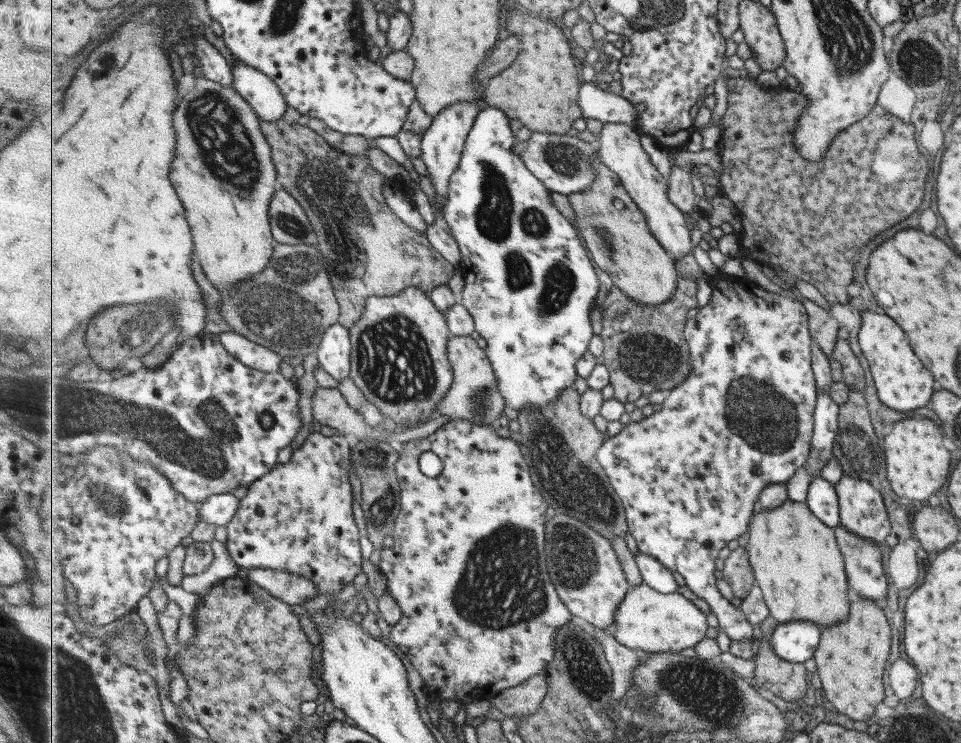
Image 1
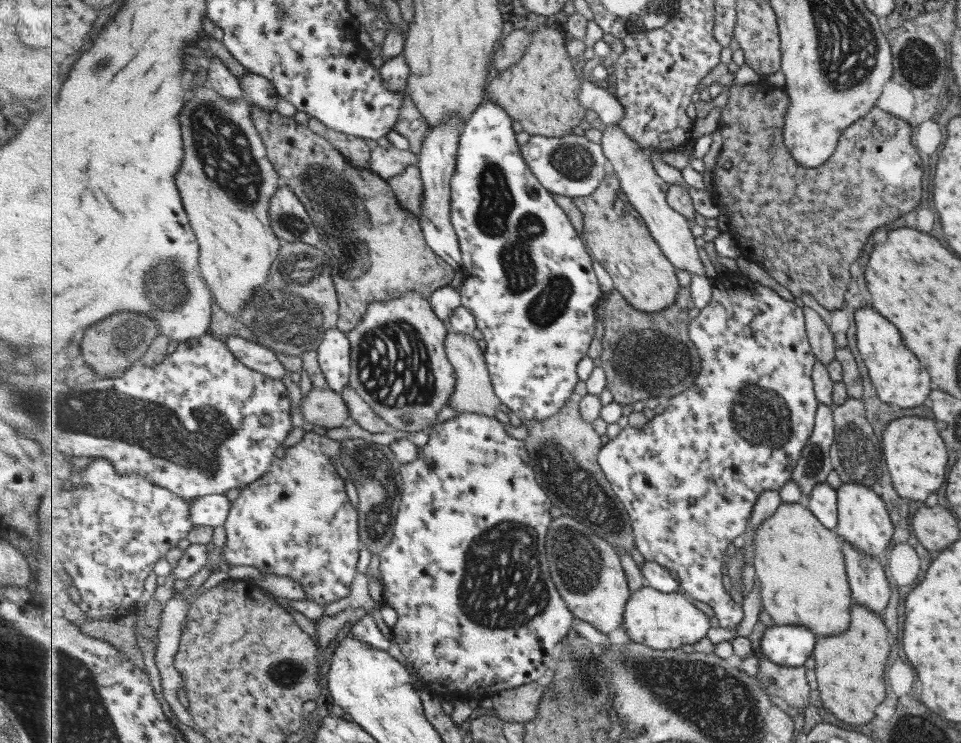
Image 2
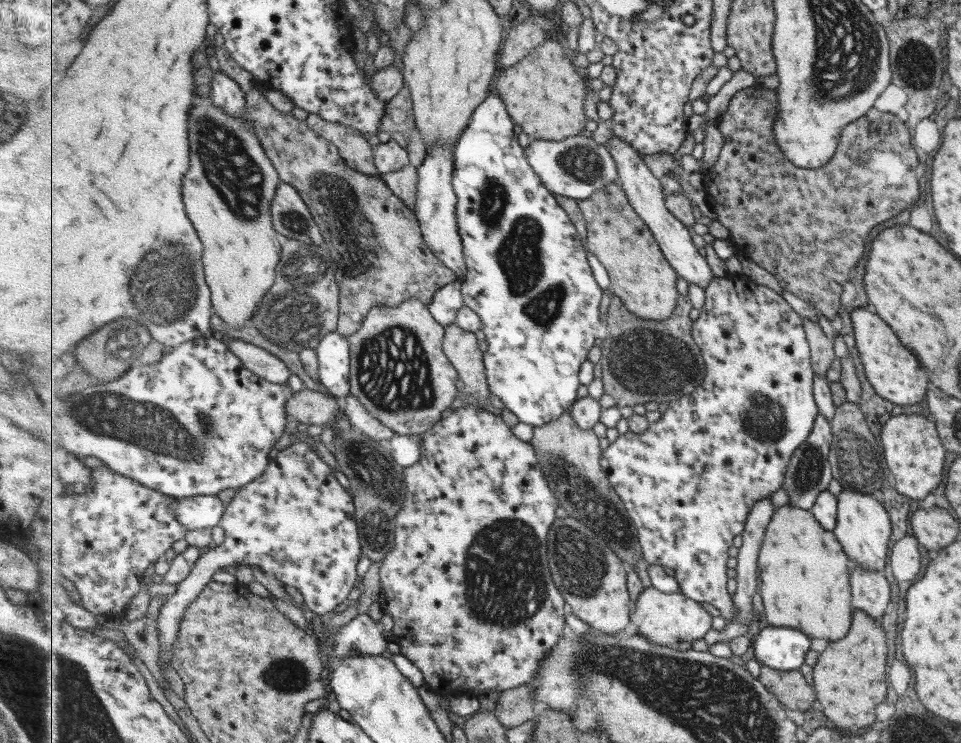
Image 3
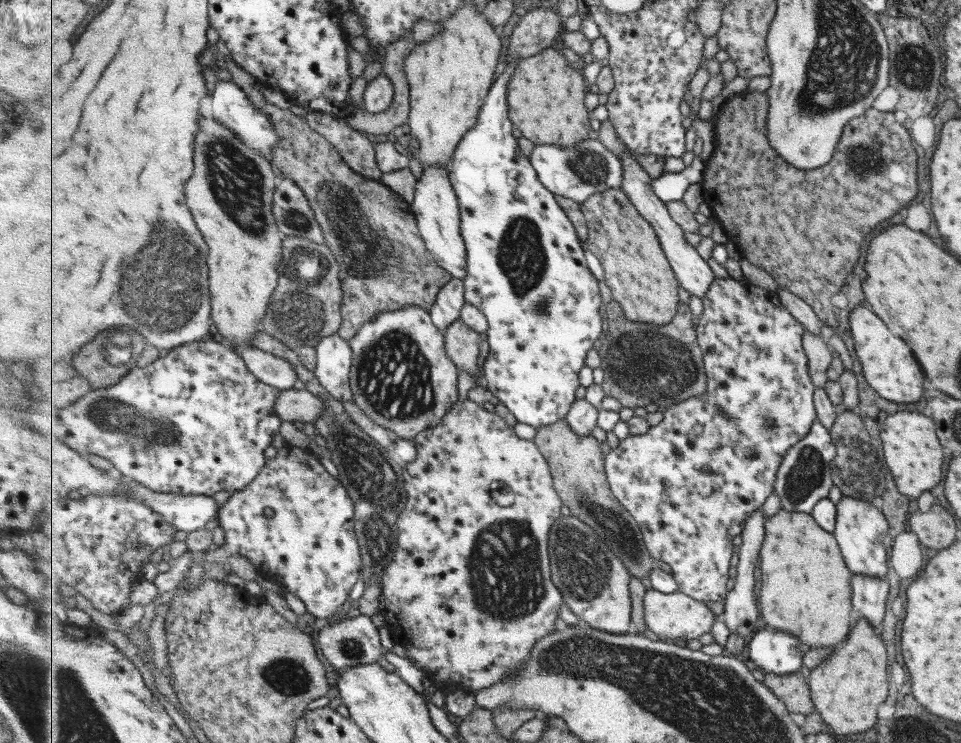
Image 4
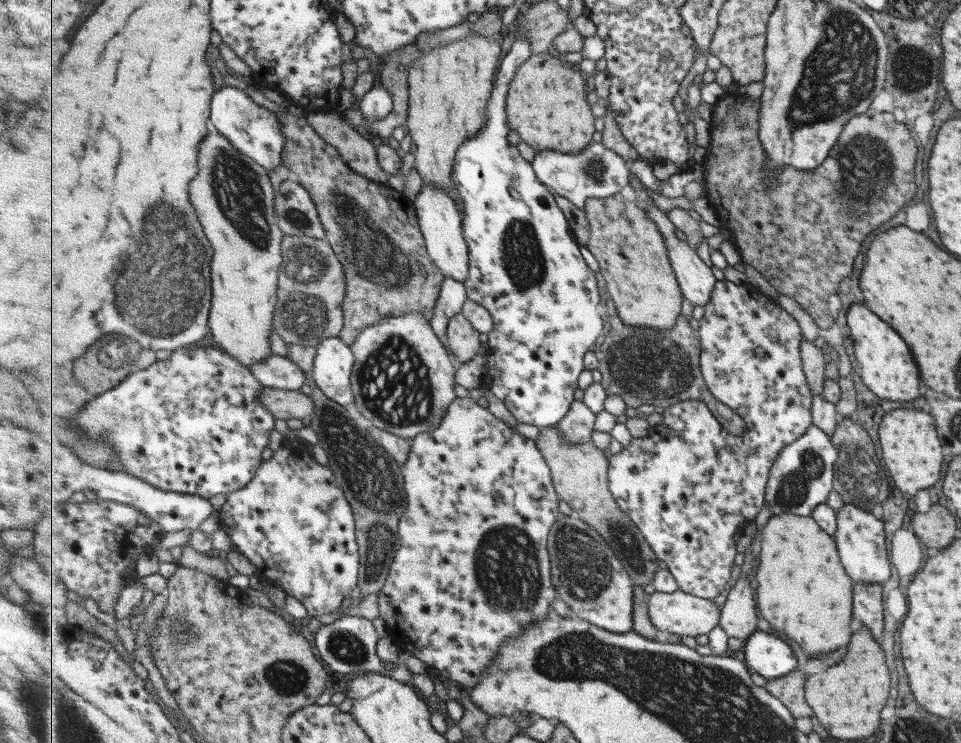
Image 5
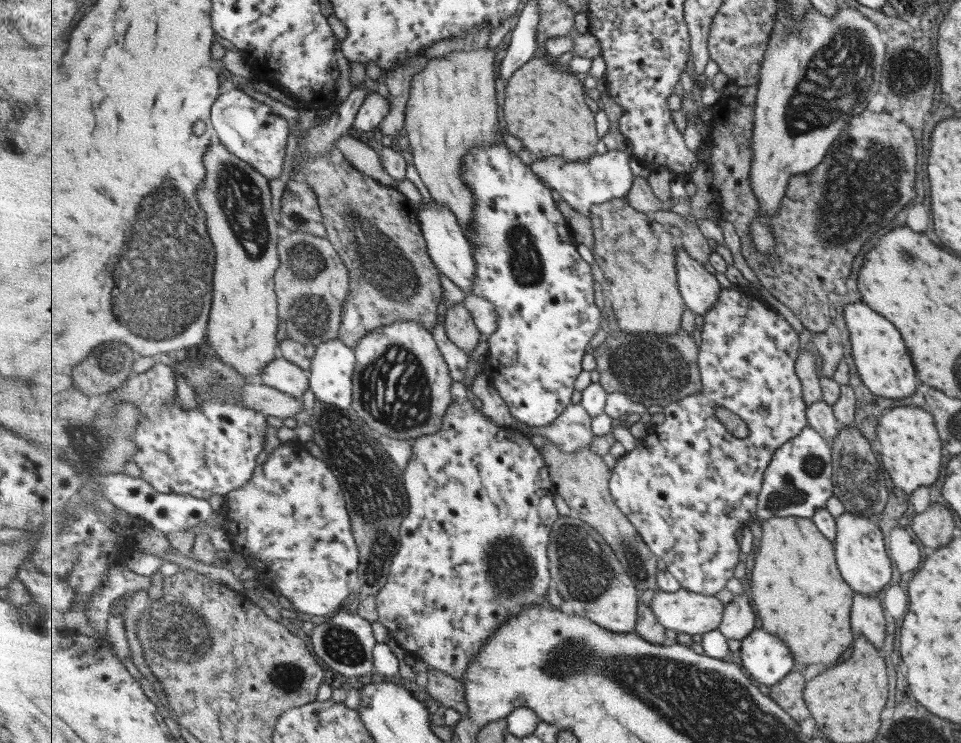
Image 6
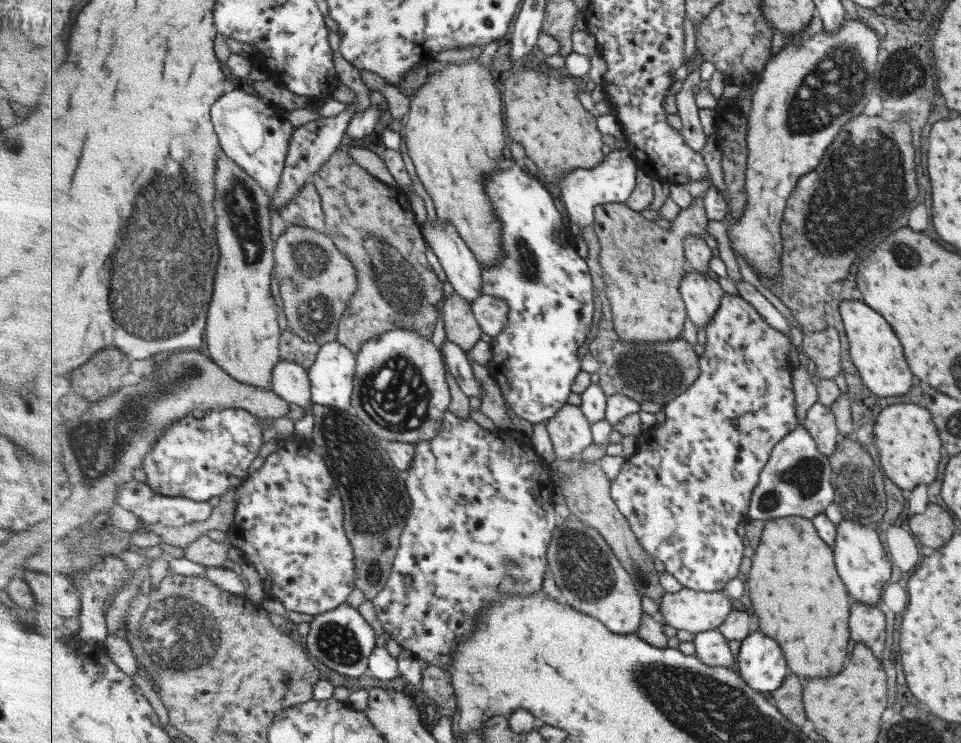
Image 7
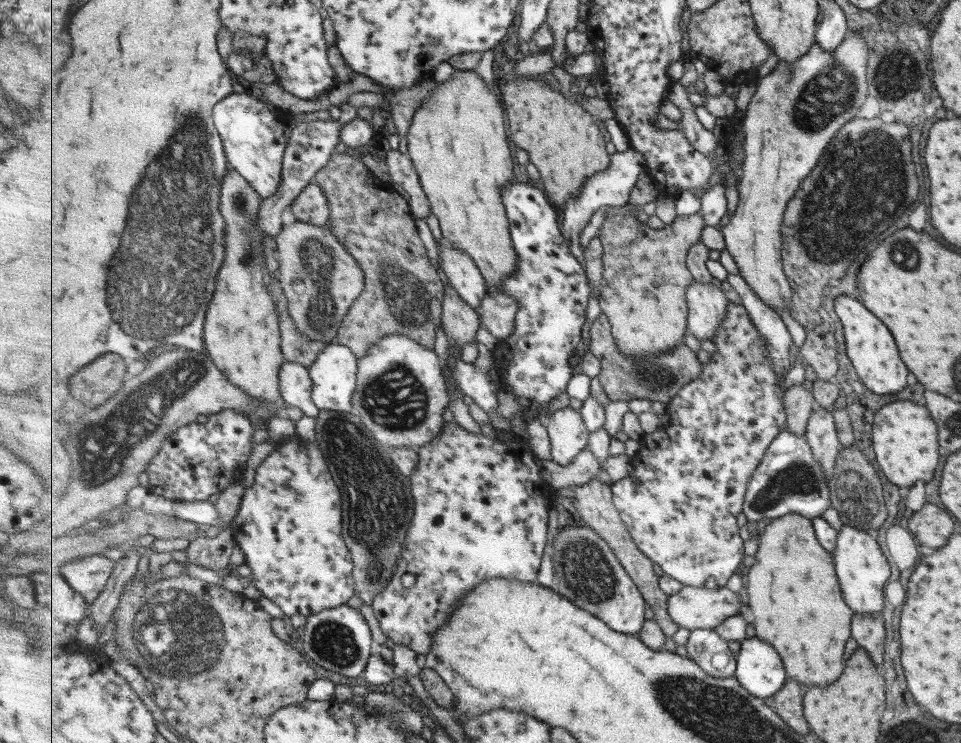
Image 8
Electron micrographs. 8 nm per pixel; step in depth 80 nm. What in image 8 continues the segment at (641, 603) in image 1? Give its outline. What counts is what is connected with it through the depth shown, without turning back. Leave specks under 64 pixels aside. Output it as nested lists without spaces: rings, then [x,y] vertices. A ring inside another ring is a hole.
[[[684,586],[668,600],[668,611],[681,627],[691,630],[716,629],[741,612],[741,598],[729,588]]]

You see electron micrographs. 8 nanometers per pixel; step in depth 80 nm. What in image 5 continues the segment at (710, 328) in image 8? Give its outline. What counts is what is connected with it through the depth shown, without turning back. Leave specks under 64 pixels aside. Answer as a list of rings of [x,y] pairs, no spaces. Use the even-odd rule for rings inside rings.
[[[631,173],[630,186],[634,189],[637,202],[648,212],[648,216],[657,223],[657,226],[660,227],[660,231],[664,235],[666,246],[668,247],[668,255],[680,282],[680,287],[684,292],[684,298],[689,300],[693,305],[705,307],[711,300],[713,289],[716,288],[716,284],[718,283],[717,278],[713,276],[713,270],[699,258],[699,254],[695,252],[695,249],[687,241],[677,238],[677,226],[667,216],[667,212],[657,206],[656,200],[650,195],[650,192],[646,189],[646,185],[639,180],[639,176]]]

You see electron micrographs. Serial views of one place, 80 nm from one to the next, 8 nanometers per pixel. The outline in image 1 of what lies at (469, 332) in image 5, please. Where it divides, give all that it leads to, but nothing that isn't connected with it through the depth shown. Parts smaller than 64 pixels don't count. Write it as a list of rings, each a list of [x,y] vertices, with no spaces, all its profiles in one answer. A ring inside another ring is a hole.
[[[455,336],[449,339],[448,357],[451,361],[455,381],[447,396],[437,406],[436,415],[446,415],[450,421],[465,419],[477,424],[493,424],[498,426],[498,421],[504,415],[506,400],[499,390],[497,375],[493,370],[486,349],[477,344],[477,339],[471,336]]]

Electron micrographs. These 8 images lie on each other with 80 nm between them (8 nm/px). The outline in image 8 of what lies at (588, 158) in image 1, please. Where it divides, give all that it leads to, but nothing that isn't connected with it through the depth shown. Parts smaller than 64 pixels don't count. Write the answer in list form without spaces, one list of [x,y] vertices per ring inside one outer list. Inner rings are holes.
[[[631,148],[625,152],[615,152],[612,154],[612,164],[607,172],[601,172],[593,178],[589,178],[589,182],[584,189],[578,194],[576,199],[568,202],[563,208],[562,230],[566,238],[566,243],[570,246],[573,254],[585,266],[585,256],[583,256],[584,247],[581,244],[581,235],[583,230],[587,228],[587,222],[591,222],[593,214],[597,212],[597,208],[601,206],[622,207],[630,202],[632,190],[636,188],[637,182],[640,182],[640,176],[647,168],[647,159],[641,151]]]

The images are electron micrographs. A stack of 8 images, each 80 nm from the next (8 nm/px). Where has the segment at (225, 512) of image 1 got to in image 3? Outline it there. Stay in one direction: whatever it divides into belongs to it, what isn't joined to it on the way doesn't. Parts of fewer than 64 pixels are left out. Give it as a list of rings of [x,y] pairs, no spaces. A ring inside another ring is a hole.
[[[195,495],[176,501],[175,514],[189,531],[215,528],[221,523],[227,504],[217,495]]]

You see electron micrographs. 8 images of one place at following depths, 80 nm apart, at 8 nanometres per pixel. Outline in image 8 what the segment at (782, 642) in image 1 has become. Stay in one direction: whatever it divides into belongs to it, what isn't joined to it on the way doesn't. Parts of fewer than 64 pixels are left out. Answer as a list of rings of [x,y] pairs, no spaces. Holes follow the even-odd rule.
[[[757,636],[742,641],[741,651],[736,658],[738,667],[735,677],[752,695],[759,698],[773,697],[788,680],[779,652]]]

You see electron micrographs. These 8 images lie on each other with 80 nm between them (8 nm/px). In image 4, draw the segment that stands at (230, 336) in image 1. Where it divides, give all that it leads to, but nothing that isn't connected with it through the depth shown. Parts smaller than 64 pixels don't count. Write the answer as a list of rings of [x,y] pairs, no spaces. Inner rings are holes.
[[[257,347],[244,348],[240,355],[245,359],[248,370],[255,374],[261,382],[281,392],[293,389],[295,386],[297,371],[288,360]]]

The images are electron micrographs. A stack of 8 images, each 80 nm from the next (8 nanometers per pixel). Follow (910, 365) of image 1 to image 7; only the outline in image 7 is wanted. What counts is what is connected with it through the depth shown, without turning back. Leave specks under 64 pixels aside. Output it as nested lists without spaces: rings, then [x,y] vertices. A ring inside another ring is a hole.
[[[840,298],[840,313],[844,322],[844,333],[848,340],[848,353],[865,388],[877,396],[905,394],[911,386],[913,376],[905,364],[901,344],[895,338],[889,324],[879,314],[875,314],[869,306],[865,306],[855,299],[843,300]]]

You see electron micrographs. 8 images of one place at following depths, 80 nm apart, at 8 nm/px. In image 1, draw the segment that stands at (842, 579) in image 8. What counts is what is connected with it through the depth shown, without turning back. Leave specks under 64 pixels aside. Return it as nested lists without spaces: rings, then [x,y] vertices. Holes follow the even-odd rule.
[[[842,475],[834,486],[839,503],[840,524],[853,534],[872,540],[879,547],[882,547],[885,536],[889,534],[890,526],[879,492],[869,485],[868,479],[851,475]]]

